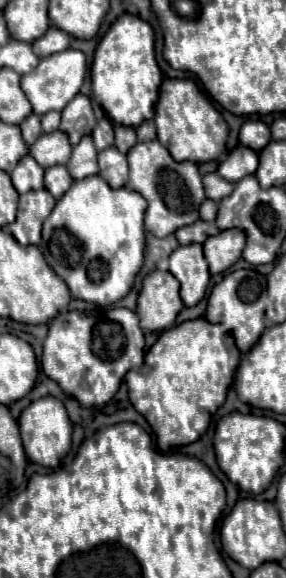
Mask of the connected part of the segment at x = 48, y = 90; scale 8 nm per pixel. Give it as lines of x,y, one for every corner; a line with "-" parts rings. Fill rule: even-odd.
66,50
66,52
56,52
54,56
48,56
38,64
34,72
28,72
22,76
22,90
26,92
34,114
46,114
50,110
60,112
78,92
80,86
86,78
86,56
80,50

